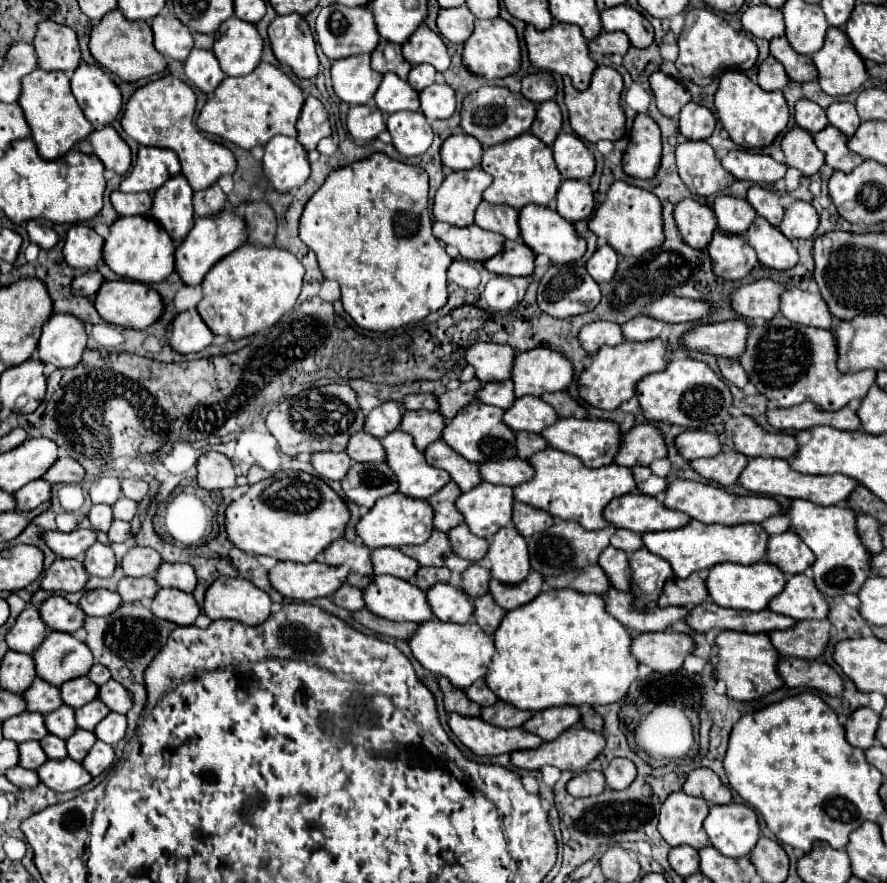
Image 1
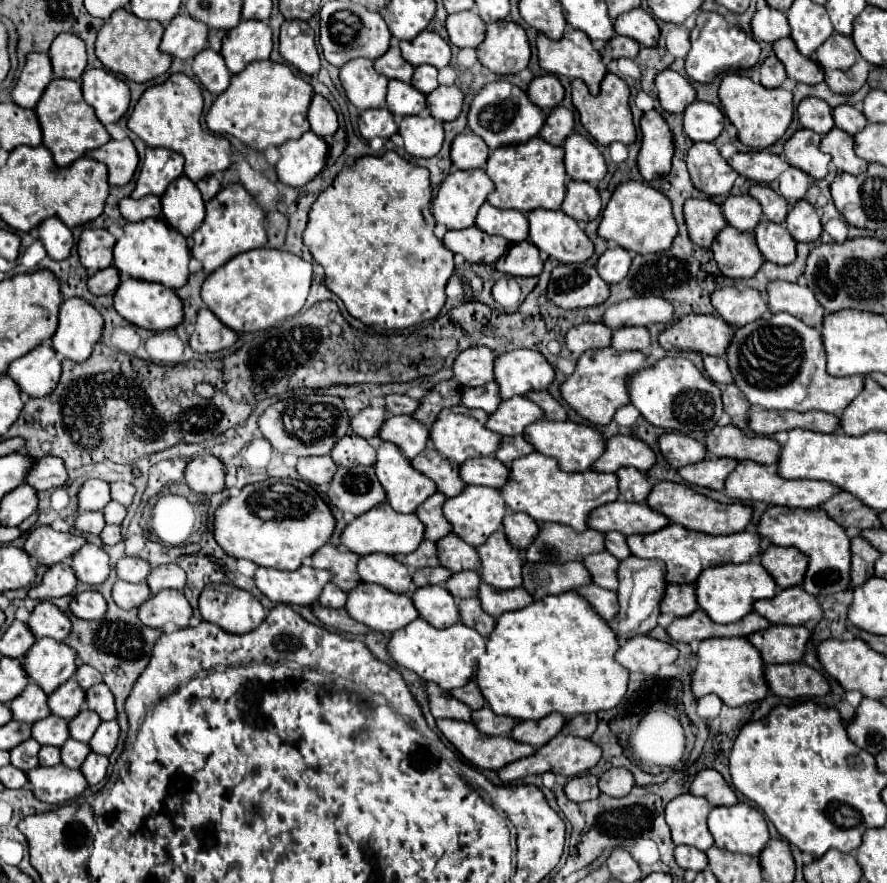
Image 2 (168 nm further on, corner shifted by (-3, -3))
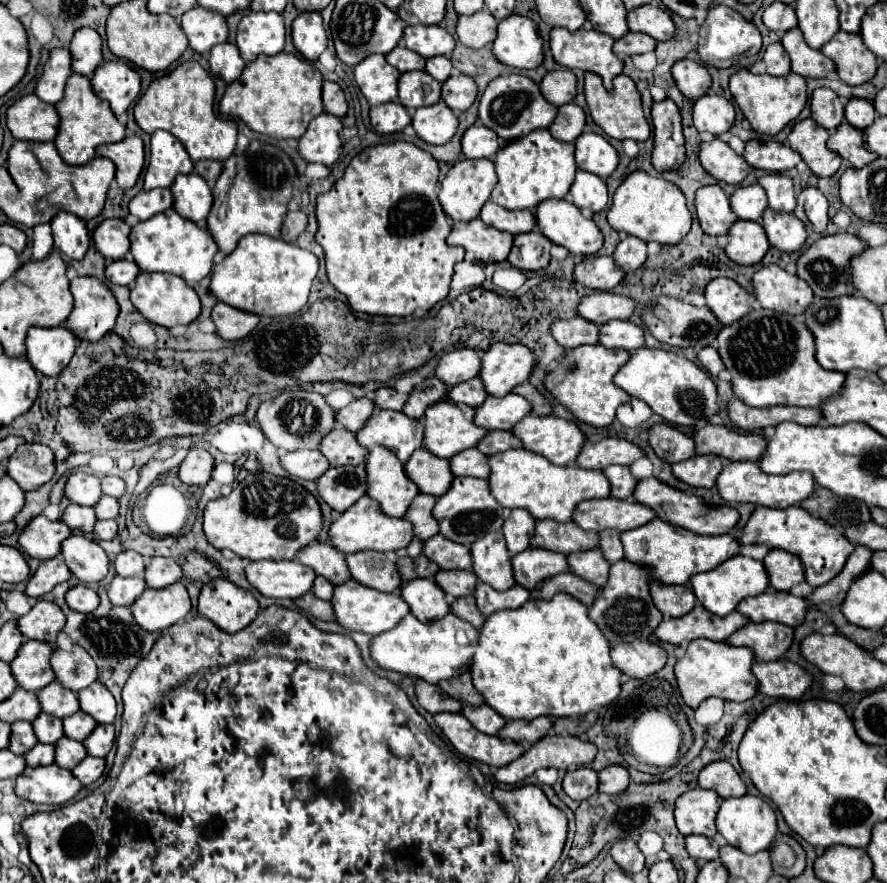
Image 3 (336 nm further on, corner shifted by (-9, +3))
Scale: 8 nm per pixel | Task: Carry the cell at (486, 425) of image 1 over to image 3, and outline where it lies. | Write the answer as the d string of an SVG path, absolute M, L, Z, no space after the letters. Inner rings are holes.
M452 401L430 405L424 411L424 447L442 459L450 459L462 449L476 447L476 443L486 435L486 429L476 427L472 415L472 407Z

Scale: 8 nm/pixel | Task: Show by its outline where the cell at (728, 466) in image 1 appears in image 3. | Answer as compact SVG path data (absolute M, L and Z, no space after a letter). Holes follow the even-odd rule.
M696 455L688 461L674 463L672 473L676 479L690 487L714 487L716 477L722 469L722 459L714 455Z

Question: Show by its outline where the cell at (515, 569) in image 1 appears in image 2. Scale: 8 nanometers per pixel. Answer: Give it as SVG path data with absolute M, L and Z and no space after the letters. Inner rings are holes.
M496 531L478 547L482 559L482 579L498 589L516 589L522 585L522 551L516 549L504 531Z

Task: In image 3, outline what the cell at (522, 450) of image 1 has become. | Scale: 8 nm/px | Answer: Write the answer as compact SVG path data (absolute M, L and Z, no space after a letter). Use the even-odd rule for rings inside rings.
M488 431L486 437L480 439L480 445L476 445L476 449L484 455L494 455L514 447L520 447L520 441L516 441L516 437L510 435L510 431Z

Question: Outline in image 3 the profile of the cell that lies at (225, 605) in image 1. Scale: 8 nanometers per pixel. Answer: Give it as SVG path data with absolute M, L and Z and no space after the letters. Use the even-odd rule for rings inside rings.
M214 579L202 587L196 609L222 631L236 633L254 621L260 607L252 593L236 587L228 579Z

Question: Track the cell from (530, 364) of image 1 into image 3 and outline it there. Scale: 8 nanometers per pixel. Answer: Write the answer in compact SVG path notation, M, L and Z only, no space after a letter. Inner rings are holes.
M492 343L480 359L480 379L484 381L484 389L488 395L496 397L504 397L512 387L528 381L534 367L532 351L520 343Z

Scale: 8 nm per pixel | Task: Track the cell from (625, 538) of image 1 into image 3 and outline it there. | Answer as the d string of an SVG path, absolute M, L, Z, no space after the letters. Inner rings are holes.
M606 529L600 533L600 545L598 549L602 551L602 555L606 557L608 563L616 563L624 557L622 551L622 543L620 543L620 531L616 529Z

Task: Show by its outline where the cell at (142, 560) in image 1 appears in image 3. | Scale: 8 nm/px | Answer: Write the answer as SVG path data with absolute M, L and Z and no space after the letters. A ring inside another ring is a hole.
M122 551L116 555L114 559L114 571L120 577L136 577L144 573L144 557L140 557L140 553L136 551Z

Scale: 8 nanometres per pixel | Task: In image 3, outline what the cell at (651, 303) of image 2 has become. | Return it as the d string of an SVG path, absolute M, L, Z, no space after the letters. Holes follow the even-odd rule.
M592 293L580 299L578 315L590 323L602 325L610 319L628 319L634 311L634 301L614 293Z

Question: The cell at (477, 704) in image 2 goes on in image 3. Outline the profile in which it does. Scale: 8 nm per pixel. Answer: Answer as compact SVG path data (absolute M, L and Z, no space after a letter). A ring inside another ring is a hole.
M468 671L452 677L452 679L446 679L446 681L440 681L438 687L452 699L458 699L462 703L468 703L468 705L482 705L484 699L482 695L474 689L472 685L472 677Z

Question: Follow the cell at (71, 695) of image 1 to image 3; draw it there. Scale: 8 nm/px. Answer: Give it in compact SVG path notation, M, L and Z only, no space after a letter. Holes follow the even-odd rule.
M56 681L38 691L38 701L40 701L40 709L44 713L58 717L58 719L64 719L80 709L76 693L72 693L70 689L64 689Z

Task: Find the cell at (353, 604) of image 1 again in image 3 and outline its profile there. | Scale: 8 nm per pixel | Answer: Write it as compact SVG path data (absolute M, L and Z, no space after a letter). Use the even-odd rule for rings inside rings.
M316 577L314 585L312 585L312 593L318 597L318 599L324 599L324 601L330 601L332 599L332 593L334 593L334 585L324 579L324 577Z

